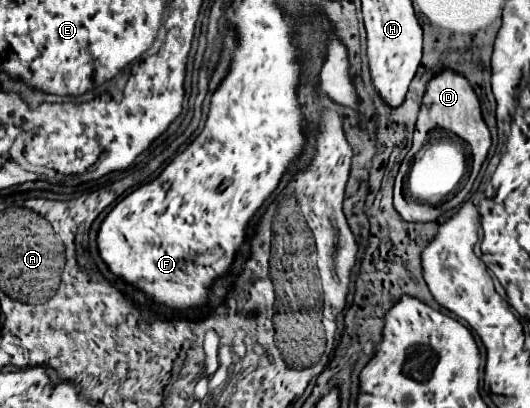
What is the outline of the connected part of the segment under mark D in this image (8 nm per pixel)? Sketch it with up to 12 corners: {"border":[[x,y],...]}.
{"border":[[445,68],[427,82],[415,150],[433,128],[471,146],[475,178],[491,146],[475,90]]}

